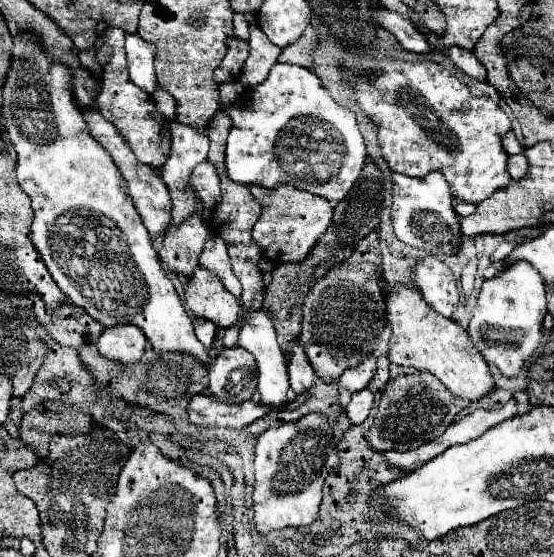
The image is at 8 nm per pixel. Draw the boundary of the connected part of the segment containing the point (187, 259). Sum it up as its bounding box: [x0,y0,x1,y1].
[159,213,209,277]

